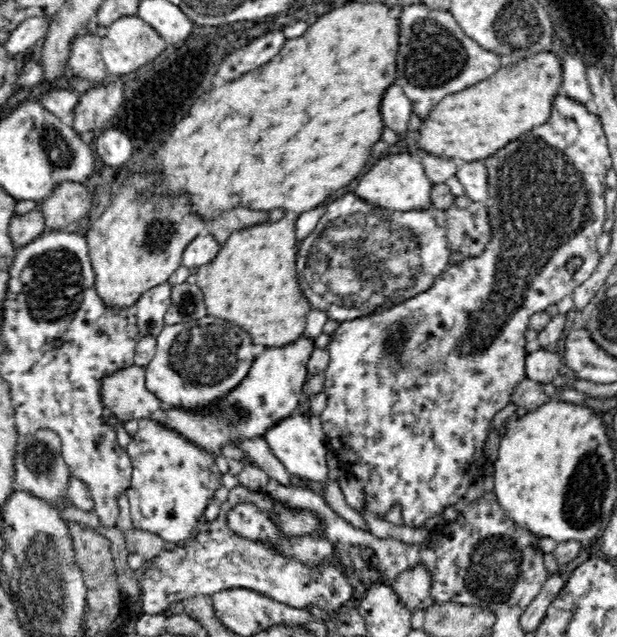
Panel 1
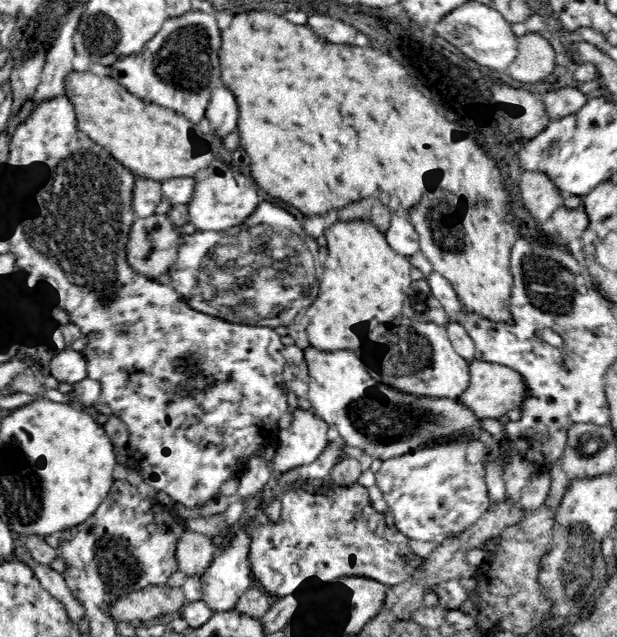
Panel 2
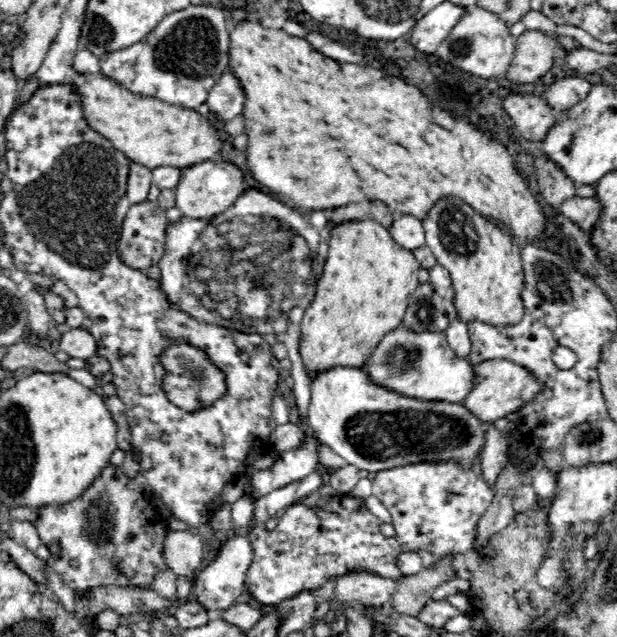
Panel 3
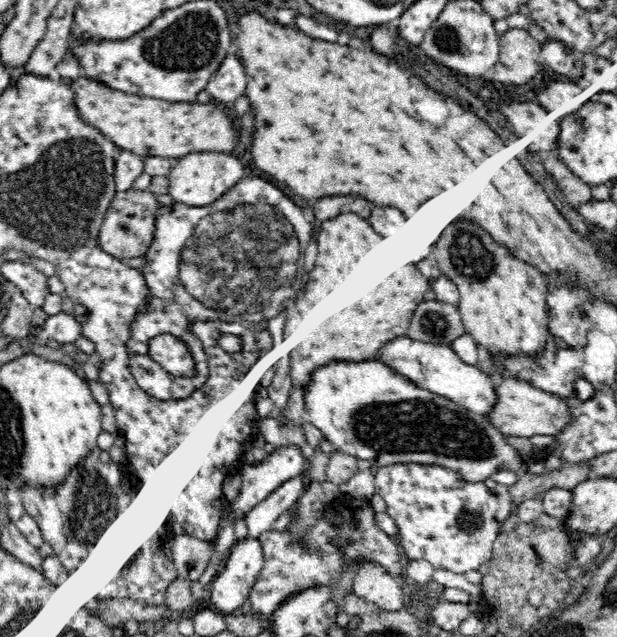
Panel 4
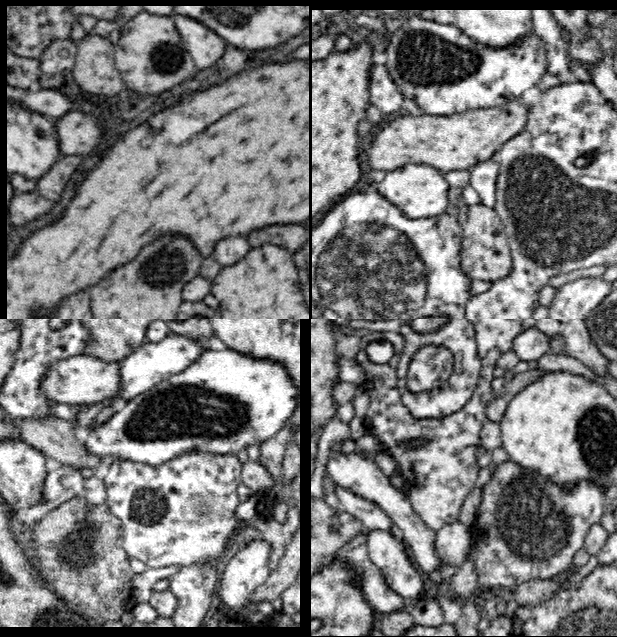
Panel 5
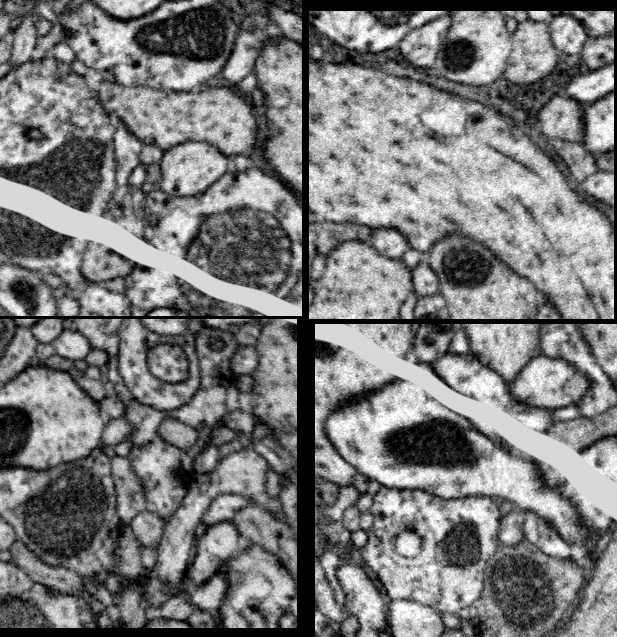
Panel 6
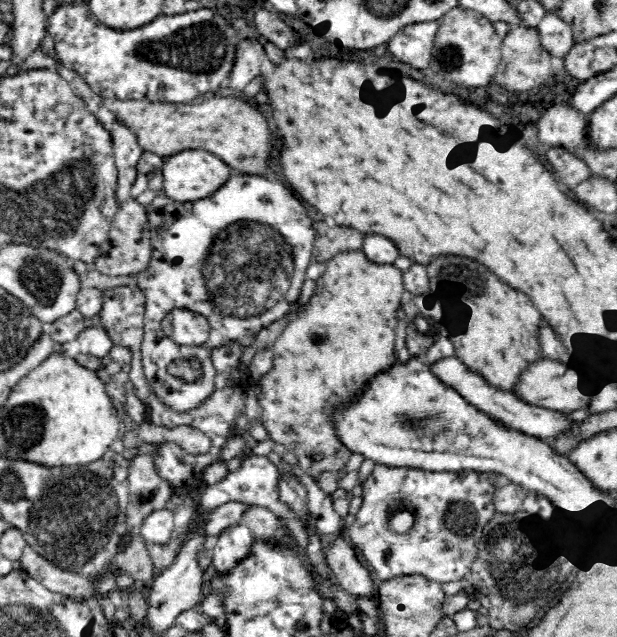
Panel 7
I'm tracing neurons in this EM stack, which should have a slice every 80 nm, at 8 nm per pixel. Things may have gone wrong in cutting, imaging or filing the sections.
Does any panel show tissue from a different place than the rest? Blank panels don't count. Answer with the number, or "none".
none

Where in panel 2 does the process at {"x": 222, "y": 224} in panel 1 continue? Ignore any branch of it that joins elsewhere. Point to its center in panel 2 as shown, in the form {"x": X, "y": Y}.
{"x": 372, "y": 211}

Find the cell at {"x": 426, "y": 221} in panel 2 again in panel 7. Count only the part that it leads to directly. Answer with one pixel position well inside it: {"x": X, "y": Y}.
{"x": 495, "y": 330}

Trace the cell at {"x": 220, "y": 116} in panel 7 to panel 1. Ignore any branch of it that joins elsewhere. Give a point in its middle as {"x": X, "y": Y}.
{"x": 465, "y": 127}

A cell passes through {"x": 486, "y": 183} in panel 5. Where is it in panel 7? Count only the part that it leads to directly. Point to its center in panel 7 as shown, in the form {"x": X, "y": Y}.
{"x": 126, "y": 148}

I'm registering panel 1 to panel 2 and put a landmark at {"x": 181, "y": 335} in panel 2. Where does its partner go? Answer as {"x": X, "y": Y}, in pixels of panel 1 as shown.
{"x": 437, "y": 328}

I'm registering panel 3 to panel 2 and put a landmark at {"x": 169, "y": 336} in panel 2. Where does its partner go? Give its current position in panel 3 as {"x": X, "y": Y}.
{"x": 167, "y": 331}

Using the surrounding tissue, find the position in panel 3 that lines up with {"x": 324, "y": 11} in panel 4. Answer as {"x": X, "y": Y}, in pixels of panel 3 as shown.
{"x": 324, "y": 28}

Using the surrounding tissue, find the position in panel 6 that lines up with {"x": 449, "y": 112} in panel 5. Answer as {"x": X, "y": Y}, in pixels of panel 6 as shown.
{"x": 170, "y": 89}

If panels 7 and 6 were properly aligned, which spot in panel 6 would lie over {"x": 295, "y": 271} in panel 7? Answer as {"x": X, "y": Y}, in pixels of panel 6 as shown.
{"x": 288, "y": 259}

